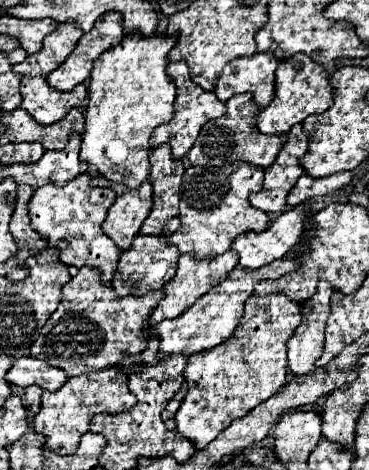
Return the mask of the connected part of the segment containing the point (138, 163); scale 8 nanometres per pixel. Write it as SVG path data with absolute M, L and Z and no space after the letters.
M132 34L100 54L94 62L94 78L90 74L86 130L82 134L80 158L96 168L100 176L128 188L140 188L150 176L150 134L158 124L172 118L176 86L166 74L166 56L176 44L172 36L142 36Z

